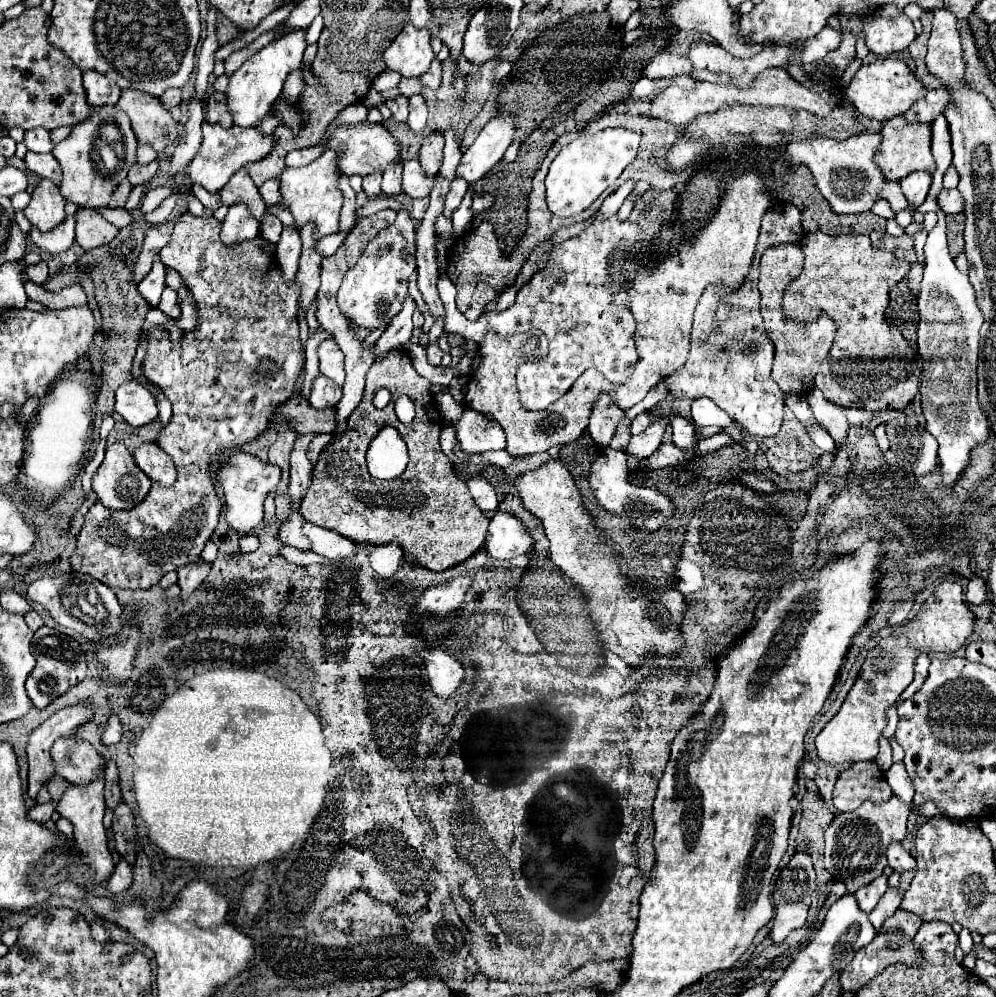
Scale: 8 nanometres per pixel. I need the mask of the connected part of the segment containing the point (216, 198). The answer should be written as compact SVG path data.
M193 184L193 186L191 186L191 192L195 194L195 198L197 198L205 208L217 210L217 208L223 204L223 202L221 202L219 192L207 192L203 186L197 186L197 184Z

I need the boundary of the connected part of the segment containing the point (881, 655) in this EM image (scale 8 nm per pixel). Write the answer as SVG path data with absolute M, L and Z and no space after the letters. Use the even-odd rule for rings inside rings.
M941 582L937 590L925 600L917 616L907 624L895 628L889 642L880 642L867 655L857 682L847 694L837 716L815 738L817 756L825 764L853 764L875 760L879 752L879 738L887 726L885 710L899 700L899 694L913 682L913 666L921 654L953 654L969 642L973 634L975 614L963 600L963 588L957 582Z

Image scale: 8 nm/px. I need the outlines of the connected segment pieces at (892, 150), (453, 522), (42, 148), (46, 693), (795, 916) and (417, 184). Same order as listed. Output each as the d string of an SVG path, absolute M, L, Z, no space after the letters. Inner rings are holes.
M895 116L883 124L881 130L883 142L875 154L875 162L887 174L887 180L899 180L905 178L911 172L917 170L935 170L935 160L931 154L931 124L911 124L903 116Z
M391 350L381 362L375 362L367 372L363 402L359 402L347 420L347 434L327 444L313 468L313 482L301 502L301 514L307 522L359 544L381 546L395 542L401 546L409 564L441 572L479 552L487 534L487 518L475 508L467 484L455 476L451 460L441 452L441 416L435 410L437 404L429 386L431 384L415 372L405 350ZM373 384L381 384L393 394L385 410L377 410L371 402ZM401 394L417 402L417 414L411 424L399 422L393 410L393 402ZM387 424L391 424L409 446L409 464L399 478L377 480L367 472L365 454L371 440Z
M47 128L25 130L25 144L31 152L51 152L55 146L51 142L51 130L47 130Z
M43 626L33 636L31 652L35 654L37 666L31 670L25 686L27 686L27 694L29 694L35 708L45 708L53 698L59 698L71 686L85 680L83 672L87 668L87 660L85 660L85 654L81 652L81 644L75 638L65 636L59 630Z
M799 852L795 854L789 864L781 870L779 878L775 880L775 892L773 892L773 902L775 902L775 918L773 918L773 928L769 932L769 938L779 944L785 940L785 936L795 930L801 928L807 920L807 912L809 912L809 904L811 904L811 894L815 892L815 870L811 860L807 858L807 854Z
M407 160L403 164L403 192L411 198L425 198L431 194L437 176L427 176L421 170L419 160Z

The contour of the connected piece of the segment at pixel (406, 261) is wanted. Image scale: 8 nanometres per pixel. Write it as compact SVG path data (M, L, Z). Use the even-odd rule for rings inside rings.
M401 210L397 214L397 220L387 228L387 230L381 230L365 248L365 252L361 254L361 258L357 260L357 264L353 268L347 270L345 278L343 278L343 284L339 288L339 294L337 294L337 304L339 304L339 310L341 314L359 330L359 328L365 328L365 330L377 330L377 328L385 328L389 326L391 318L395 314L401 312L403 308L403 302L407 298L407 282L411 278L411 274L415 272L417 264L415 264L415 224L413 220L409 218L409 212L407 210Z

